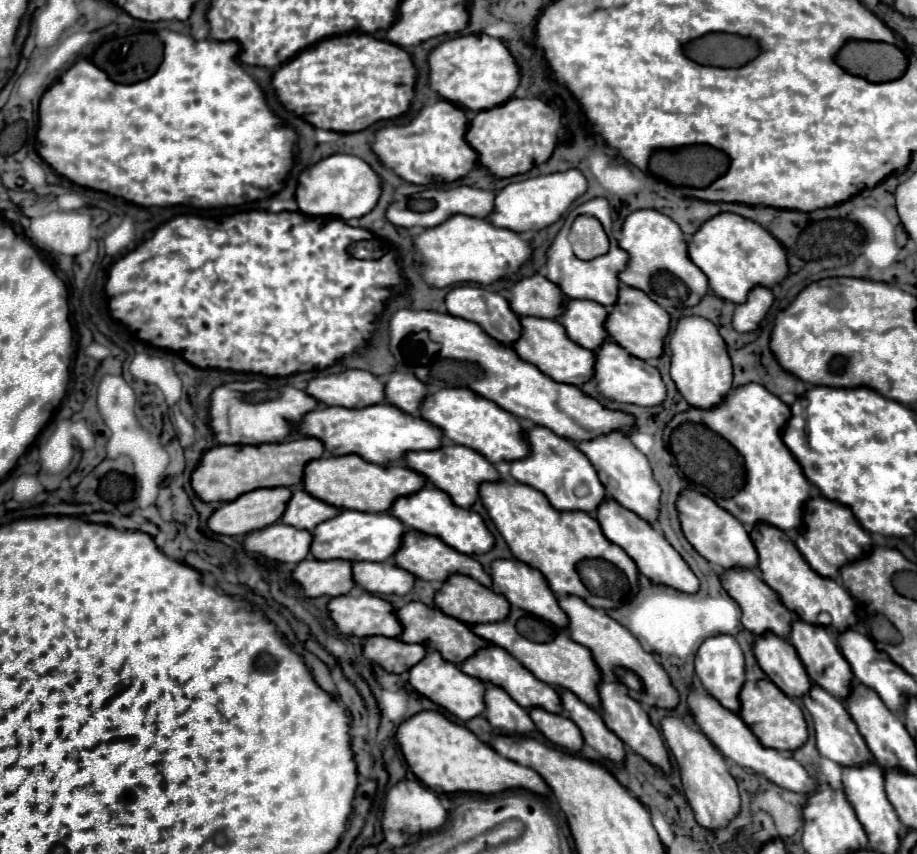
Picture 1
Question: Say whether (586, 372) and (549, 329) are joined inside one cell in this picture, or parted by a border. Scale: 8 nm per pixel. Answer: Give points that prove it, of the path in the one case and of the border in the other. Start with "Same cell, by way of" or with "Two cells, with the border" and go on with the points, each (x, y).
Same cell, by way of (583, 364)

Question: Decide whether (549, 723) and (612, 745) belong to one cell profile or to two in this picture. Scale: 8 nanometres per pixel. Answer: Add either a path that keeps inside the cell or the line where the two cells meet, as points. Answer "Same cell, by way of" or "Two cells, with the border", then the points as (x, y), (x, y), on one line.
Two cells, with the border (563, 713), (580, 728), (585, 743)

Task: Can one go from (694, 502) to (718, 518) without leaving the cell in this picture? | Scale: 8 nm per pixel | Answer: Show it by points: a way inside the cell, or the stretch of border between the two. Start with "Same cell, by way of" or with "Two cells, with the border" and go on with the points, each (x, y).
Same cell, by way of (709, 504)

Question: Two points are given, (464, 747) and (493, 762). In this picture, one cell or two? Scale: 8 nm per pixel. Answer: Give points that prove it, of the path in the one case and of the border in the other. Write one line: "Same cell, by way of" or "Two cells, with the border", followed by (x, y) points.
Same cell, by way of (480, 768)

